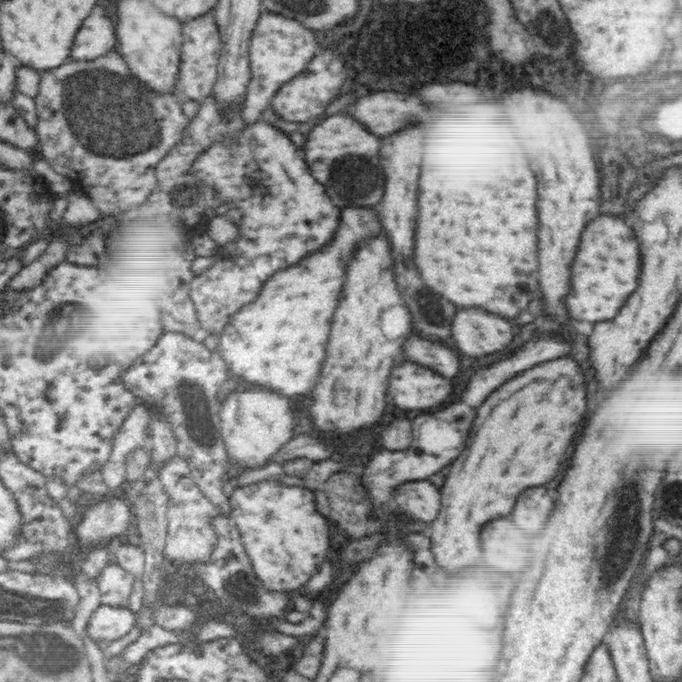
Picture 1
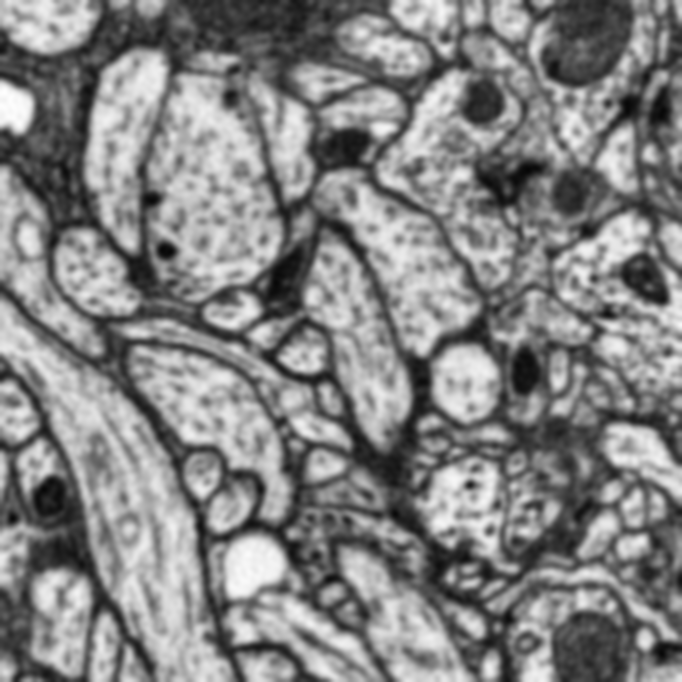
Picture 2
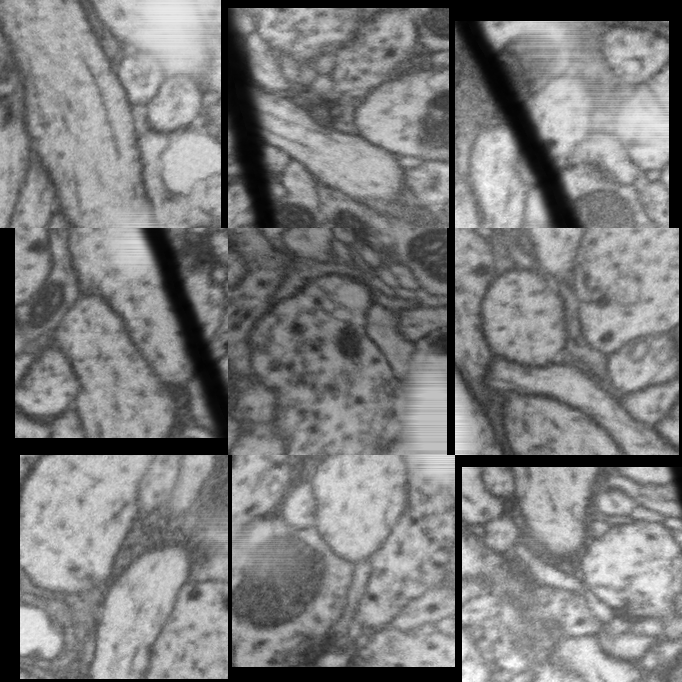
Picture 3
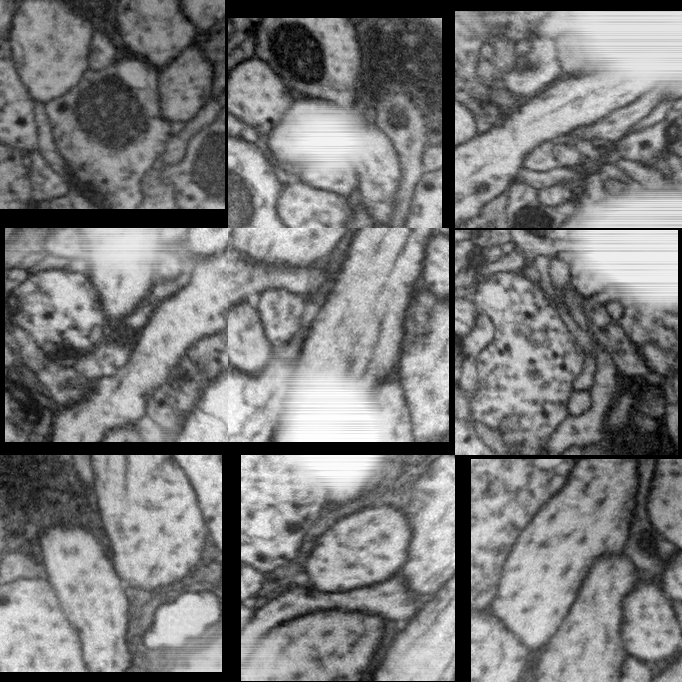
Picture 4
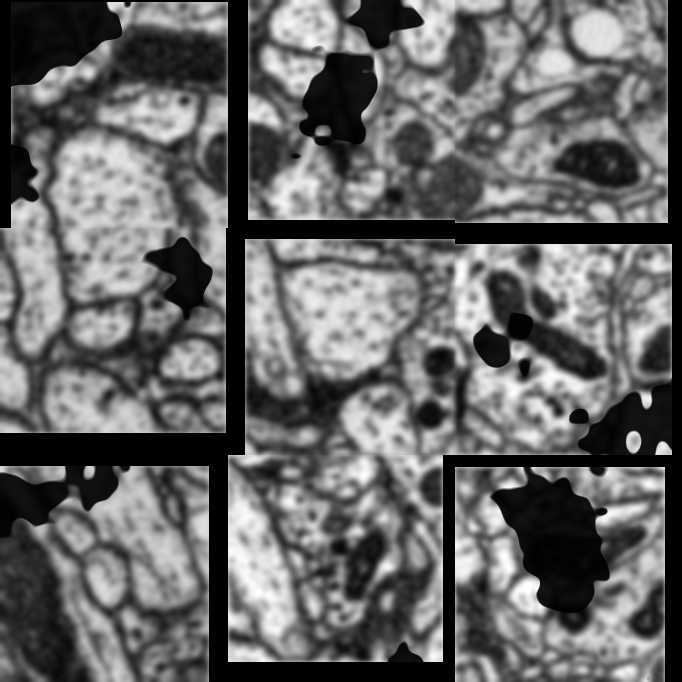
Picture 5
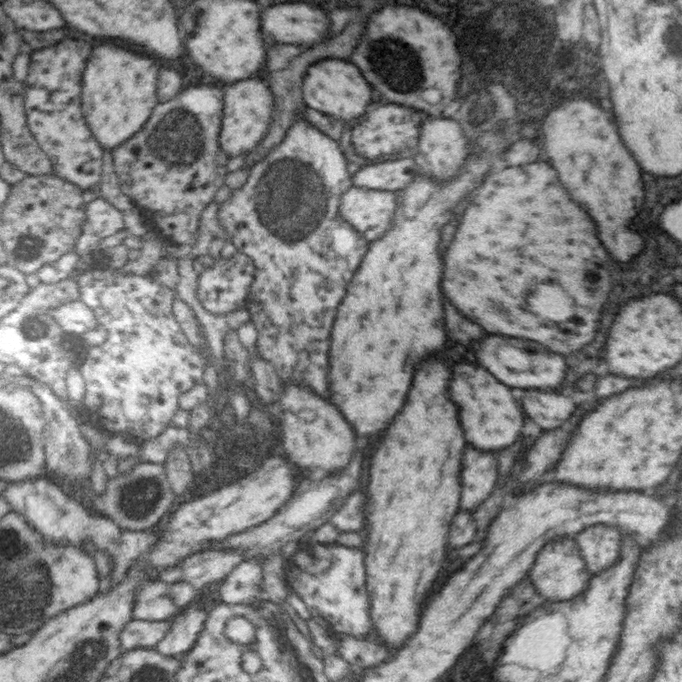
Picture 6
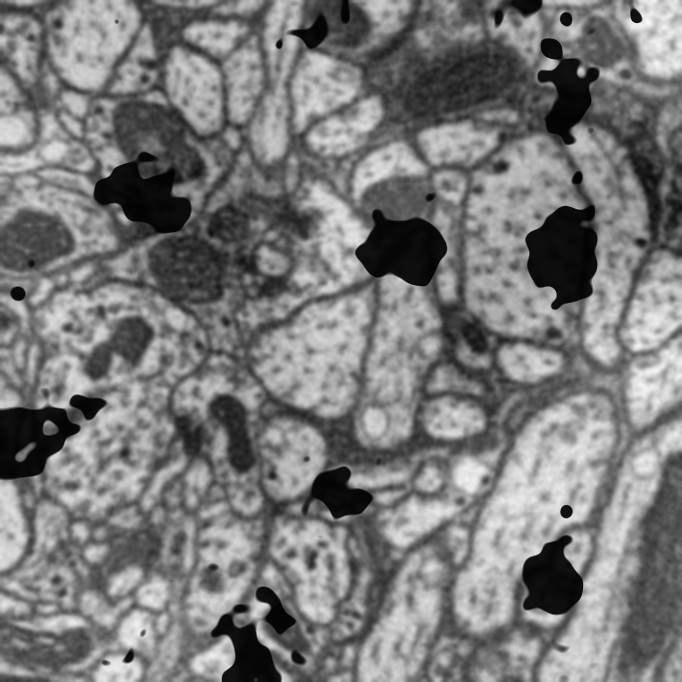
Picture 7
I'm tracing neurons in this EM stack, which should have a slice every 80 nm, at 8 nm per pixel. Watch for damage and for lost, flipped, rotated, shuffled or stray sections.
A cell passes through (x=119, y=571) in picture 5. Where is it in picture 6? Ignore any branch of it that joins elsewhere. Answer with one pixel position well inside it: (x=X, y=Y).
(x=558, y=570)

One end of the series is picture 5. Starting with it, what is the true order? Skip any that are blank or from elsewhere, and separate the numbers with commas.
5, 7, 1, 2, 3, 4, 6

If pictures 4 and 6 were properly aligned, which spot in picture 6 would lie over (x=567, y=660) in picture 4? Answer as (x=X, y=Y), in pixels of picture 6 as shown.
(x=406, y=454)

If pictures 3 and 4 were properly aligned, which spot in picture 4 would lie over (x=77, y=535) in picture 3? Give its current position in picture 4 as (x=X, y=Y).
(x=152, y=530)

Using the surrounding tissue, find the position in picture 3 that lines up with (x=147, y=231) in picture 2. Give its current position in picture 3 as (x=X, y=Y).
(x=580, y=271)

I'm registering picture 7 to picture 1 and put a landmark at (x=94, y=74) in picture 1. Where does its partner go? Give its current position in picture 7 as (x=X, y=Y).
(x=140, y=104)

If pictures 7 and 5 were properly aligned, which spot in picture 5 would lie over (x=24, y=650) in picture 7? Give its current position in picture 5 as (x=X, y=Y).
(x=609, y=554)

